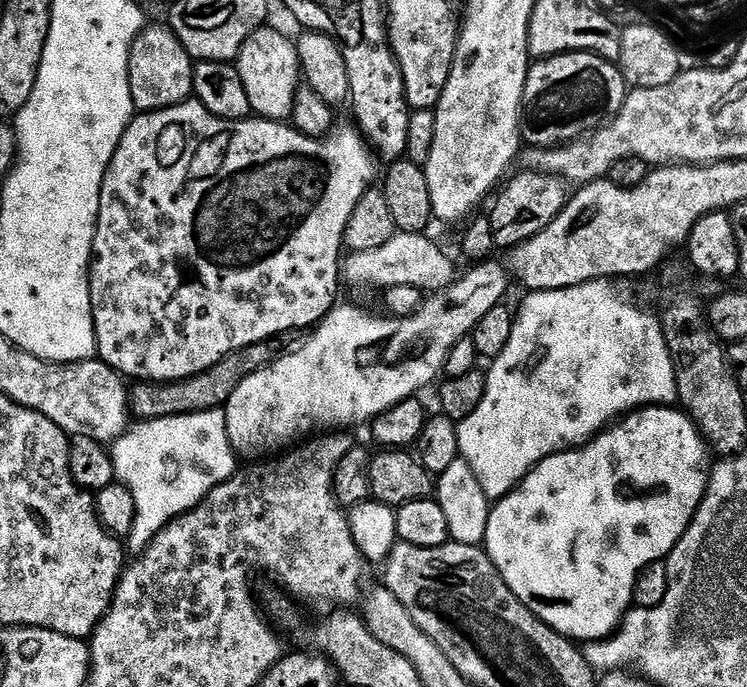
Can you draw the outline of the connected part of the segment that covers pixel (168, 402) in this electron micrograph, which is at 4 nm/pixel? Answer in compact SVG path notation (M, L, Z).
M265 342L246 346L226 358L222 358L222 362L210 366L210 370L185 380L133 383L130 388L131 411L137 421L143 422L181 416L191 412L209 412L215 408L223 409L227 405L230 394L234 394L234 390L238 390L238 386L247 376L267 368L273 360L277 359L278 351L276 352L274 345L275 343Z

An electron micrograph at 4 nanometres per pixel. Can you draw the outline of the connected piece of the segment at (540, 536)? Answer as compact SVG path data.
M649 406L627 413L619 422L604 429L599 436L592 437L587 444L566 452L555 452L537 464L503 500L495 501L486 526L486 538L483 547L492 564L500 571L506 586L524 603L536 617L546 622L555 632L560 632L573 642L605 641L621 627L622 621L633 607L638 596L641 576L654 564L668 559L676 552L678 542L696 517L696 511L708 492L710 463L708 464L709 445L706 437L687 411L676 406Z

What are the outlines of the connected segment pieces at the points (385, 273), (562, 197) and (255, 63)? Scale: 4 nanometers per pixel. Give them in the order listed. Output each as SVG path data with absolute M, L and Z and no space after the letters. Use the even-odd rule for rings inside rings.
M400 232L386 246L378 250L348 252L342 260L342 280L345 285L360 288L363 284L374 284L381 290L394 286L414 286L421 290L443 290L458 279L452 260L427 235L418 232Z
M531 170L521 173L521 176L514 177L512 181L509 179L503 185L504 193L497 198L490 213L497 245L504 240L513 240L516 245L524 243L525 240L533 240L539 232L544 232L556 221L560 211L569 202L570 192L567 192L569 189L561 177Z
M271 26L259 28L242 46L235 65L240 71L242 84L246 86L246 94L250 94L252 111L257 117L281 122L292 120L296 94L302 87L302 65L300 54L291 39L288 41Z

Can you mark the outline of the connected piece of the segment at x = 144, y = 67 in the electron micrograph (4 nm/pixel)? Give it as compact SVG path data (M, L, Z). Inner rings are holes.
M160 24L145 27L134 42L130 54L130 88L137 113L161 112L176 104L183 104L193 95L196 69L192 56L184 48L171 27Z

